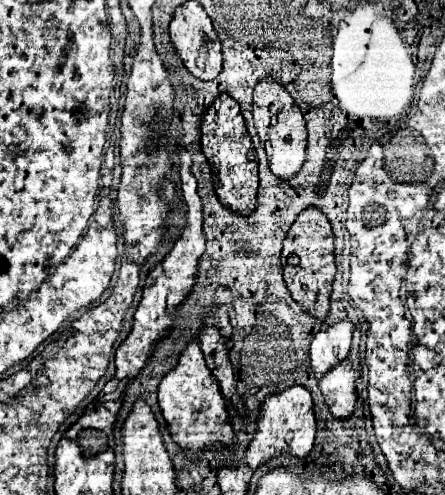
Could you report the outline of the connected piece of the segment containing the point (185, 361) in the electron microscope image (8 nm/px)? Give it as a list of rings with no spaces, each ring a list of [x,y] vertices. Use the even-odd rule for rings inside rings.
[[[190,340],[186,344],[176,366],[168,374],[162,376],[158,384],[158,404],[170,426],[174,442],[180,448],[184,448],[192,460],[196,460],[198,454],[206,450],[210,444],[222,442],[230,446],[234,442],[232,428],[228,424],[224,396],[220,392],[218,380],[212,376],[210,368],[206,366],[204,354],[196,340]]]

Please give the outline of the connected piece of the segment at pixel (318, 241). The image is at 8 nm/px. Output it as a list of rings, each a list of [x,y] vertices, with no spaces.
[[[308,206],[304,212],[298,214],[296,222],[290,226],[282,248],[282,272],[292,298],[312,316],[324,320],[328,314],[328,298],[336,276],[336,264],[334,264],[334,232],[320,208]]]

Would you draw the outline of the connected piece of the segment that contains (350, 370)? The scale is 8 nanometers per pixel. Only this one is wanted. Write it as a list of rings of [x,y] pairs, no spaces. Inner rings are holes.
[[[348,358],[334,364],[318,380],[324,400],[336,418],[348,418],[354,412],[354,406],[356,406],[354,380],[356,380],[356,372],[354,372],[354,366]]]

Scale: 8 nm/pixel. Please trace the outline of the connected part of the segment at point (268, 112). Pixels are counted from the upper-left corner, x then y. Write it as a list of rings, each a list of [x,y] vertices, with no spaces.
[[[266,76],[264,80],[260,80],[254,88],[252,112],[254,112],[256,130],[258,130],[258,136],[264,144],[264,148],[266,148],[272,172],[282,180],[296,174],[302,168],[304,158],[306,158],[304,156],[306,126],[304,126],[302,112],[300,112],[300,108],[296,108],[296,102],[290,96],[290,92],[286,90],[286,86],[282,82],[278,82],[274,76]]]

